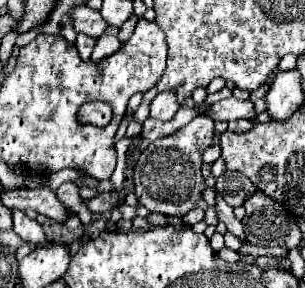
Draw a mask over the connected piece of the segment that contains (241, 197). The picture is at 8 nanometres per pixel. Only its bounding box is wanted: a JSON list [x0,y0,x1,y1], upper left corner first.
[215,172,257,208]

